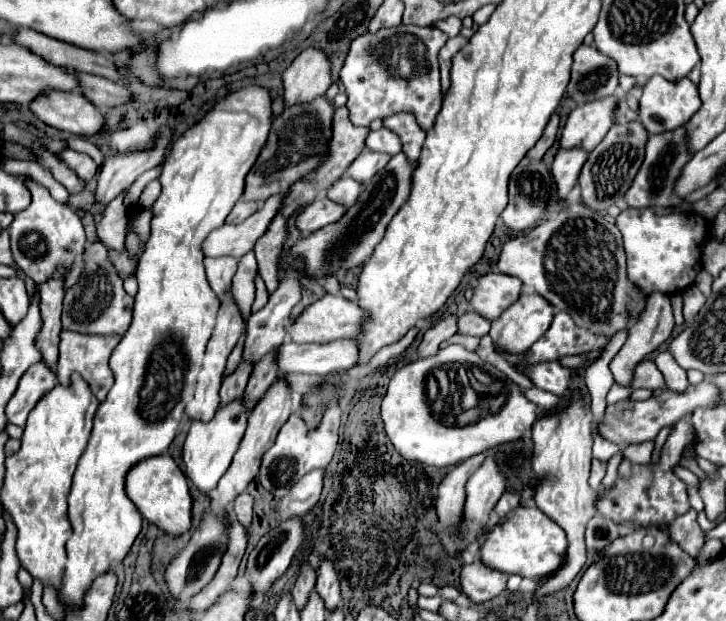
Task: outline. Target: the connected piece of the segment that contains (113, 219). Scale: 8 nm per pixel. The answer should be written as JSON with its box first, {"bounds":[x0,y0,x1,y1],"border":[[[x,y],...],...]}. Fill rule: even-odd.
{"bounds":[96,191,128,250],"border":[[[126,191],[122,192],[106,207],[100,221],[96,222],[98,238],[116,250],[125,248],[128,210],[123,204]]]}

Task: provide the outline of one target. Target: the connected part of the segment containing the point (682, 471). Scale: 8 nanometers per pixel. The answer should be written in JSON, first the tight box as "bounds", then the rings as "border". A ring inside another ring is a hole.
{"bounds":[674,465,699,487],"border":[[[679,465],[674,468],[674,472],[687,484],[687,486],[699,487],[698,477],[689,469]]]}

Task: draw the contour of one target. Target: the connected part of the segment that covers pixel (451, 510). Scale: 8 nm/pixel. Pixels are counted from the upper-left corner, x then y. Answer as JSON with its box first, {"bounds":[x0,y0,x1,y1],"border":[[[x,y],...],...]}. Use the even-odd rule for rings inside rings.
{"bounds":[435,452,487,538],"border":[[[487,452],[473,456],[473,458],[465,460],[463,464],[455,466],[439,484],[435,510],[439,516],[441,530],[449,538],[453,538],[453,524],[461,520],[461,512],[463,512],[463,504],[465,504],[465,484],[469,480],[469,476],[481,466],[485,456],[487,456]]]}

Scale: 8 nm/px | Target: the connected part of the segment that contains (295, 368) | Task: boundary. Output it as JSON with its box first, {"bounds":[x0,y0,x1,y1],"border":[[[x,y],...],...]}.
{"bounds":[279,340,359,374],"border":[[[333,340],[329,344],[295,344],[285,342],[279,348],[279,370],[293,374],[331,374],[353,368],[359,360],[357,340]]]}

